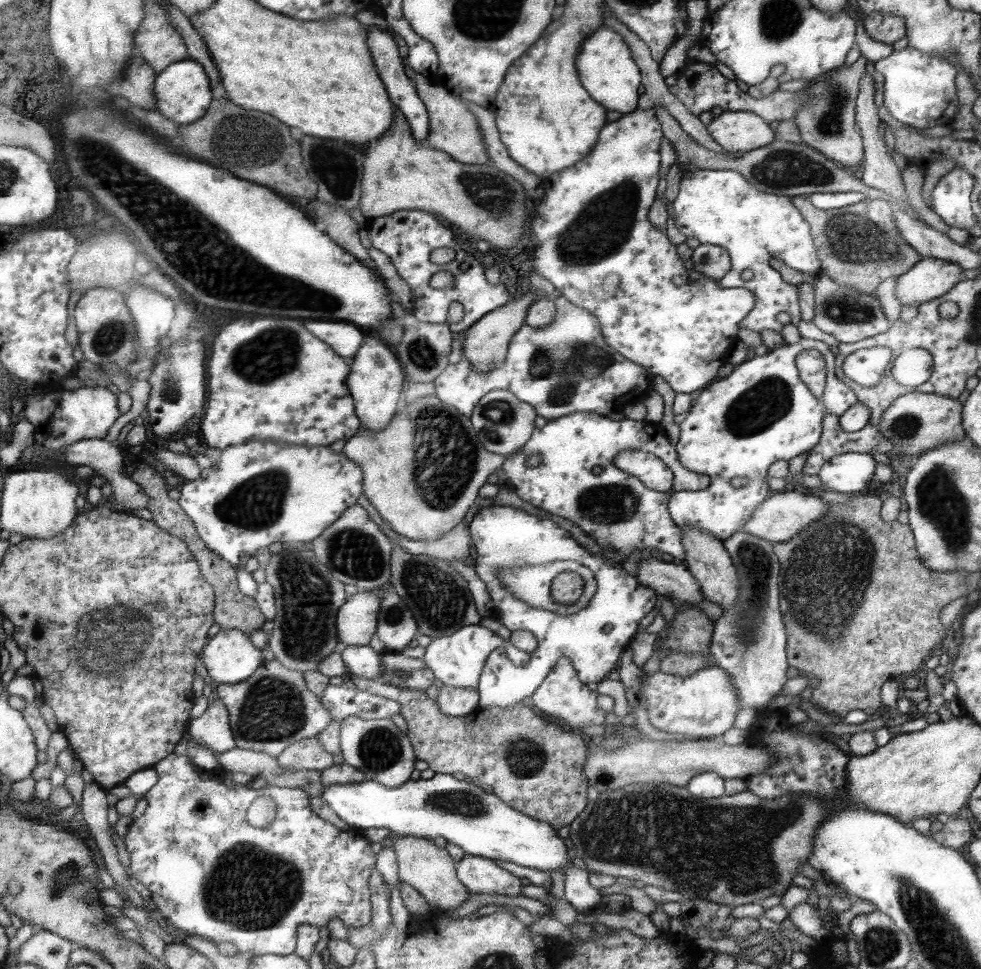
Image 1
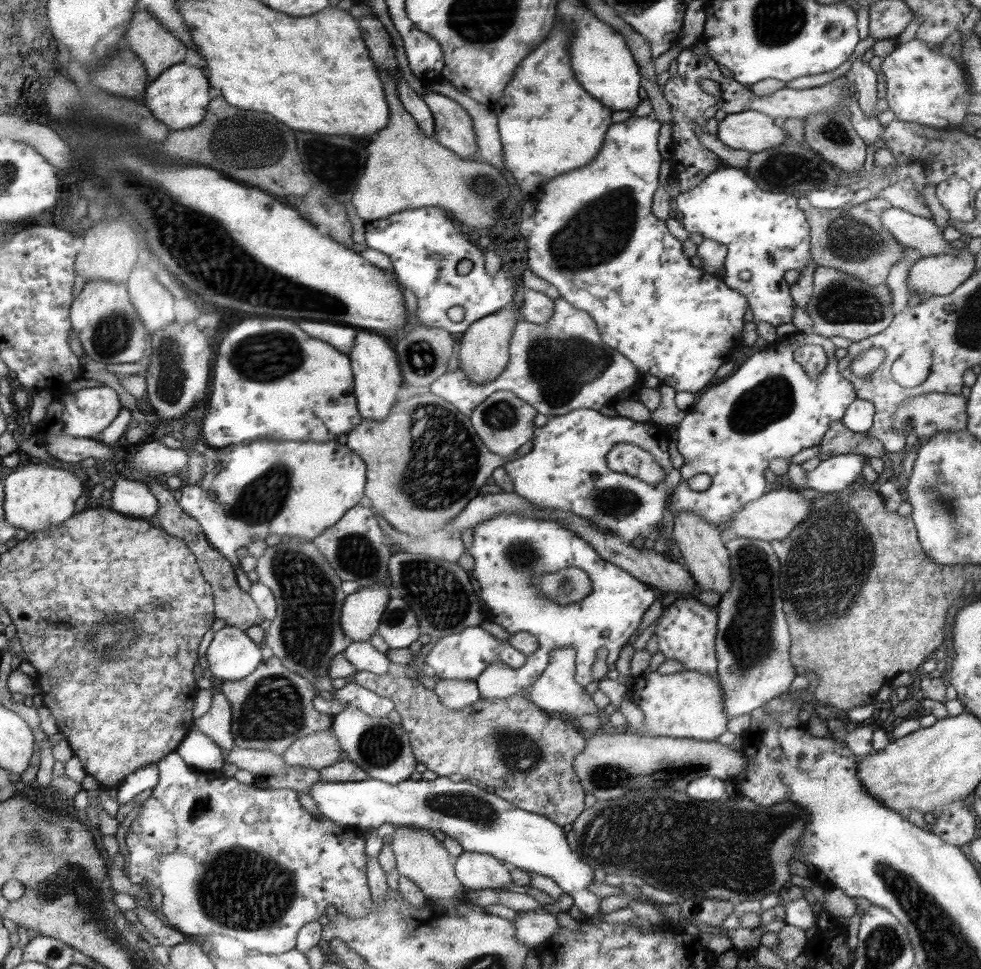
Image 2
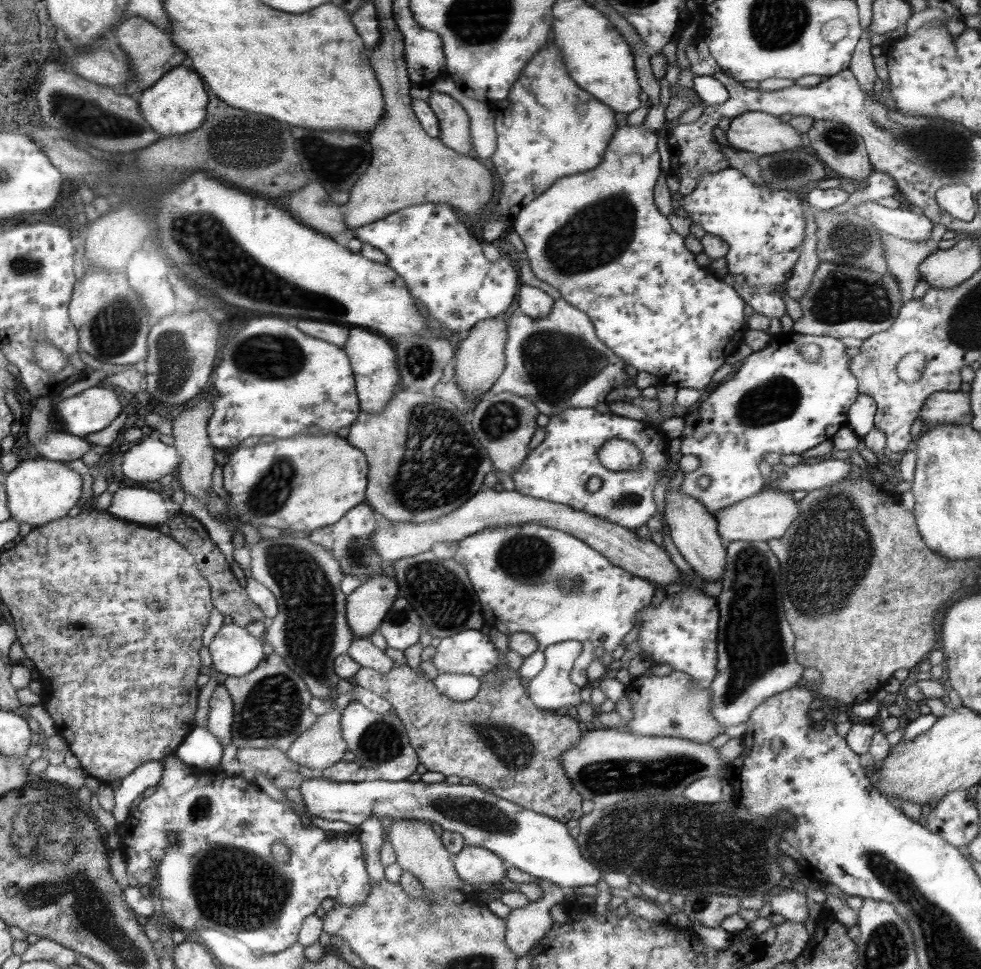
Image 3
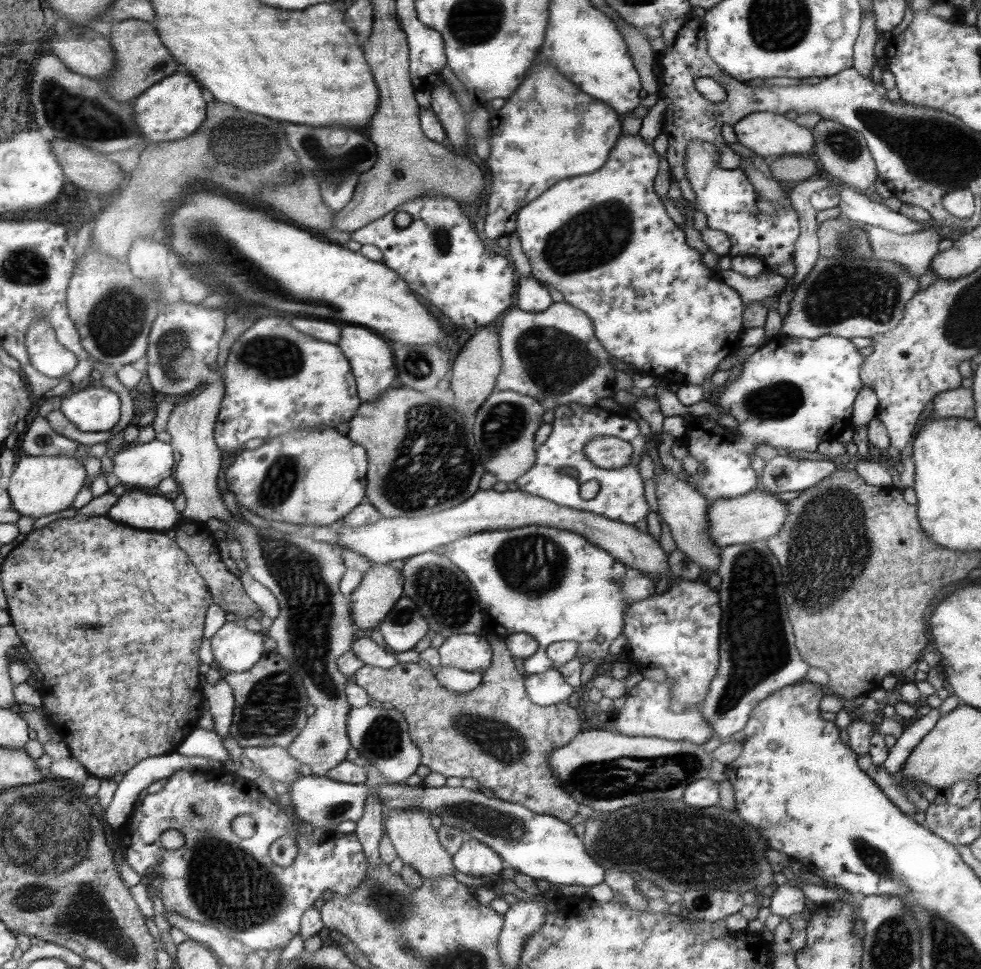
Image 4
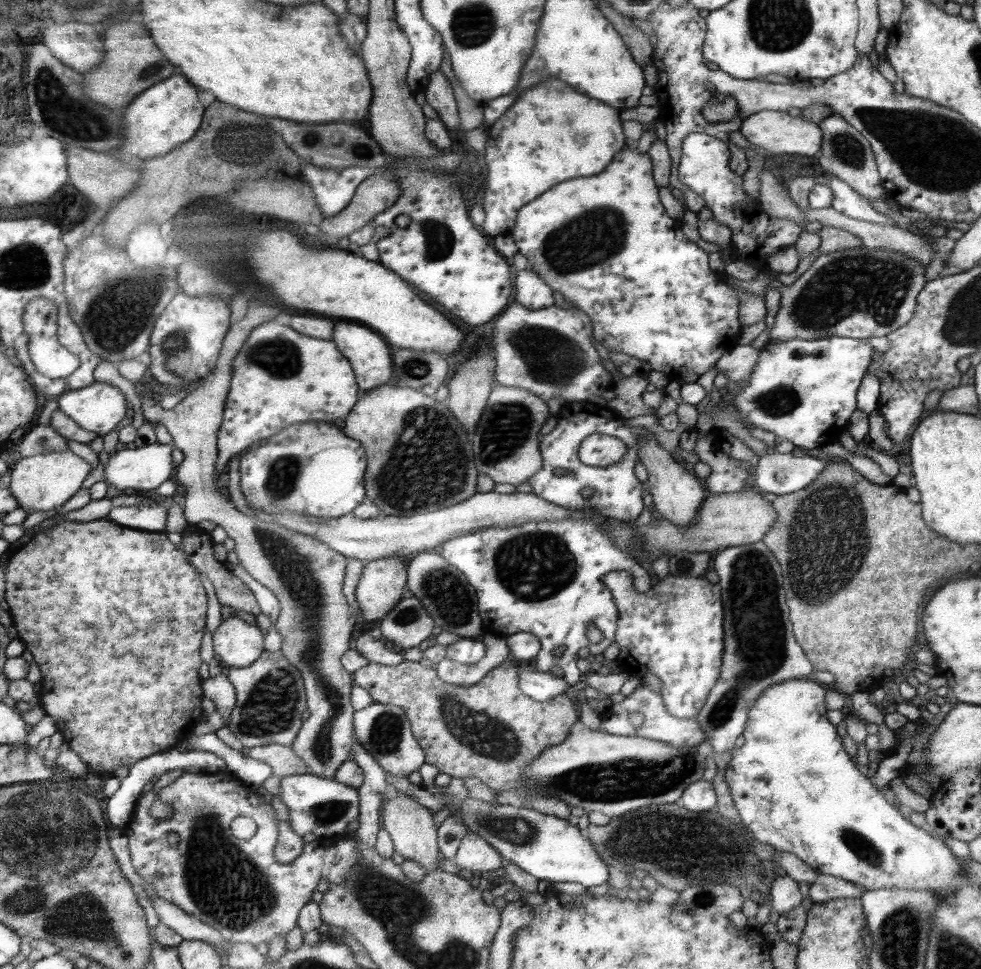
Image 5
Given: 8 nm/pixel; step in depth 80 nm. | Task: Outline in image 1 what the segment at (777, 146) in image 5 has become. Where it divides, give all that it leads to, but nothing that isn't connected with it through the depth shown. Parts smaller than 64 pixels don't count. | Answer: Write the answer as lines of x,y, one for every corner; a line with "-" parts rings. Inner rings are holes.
721,111
704,127
712,141
724,152
744,154
775,140
775,131
752,111

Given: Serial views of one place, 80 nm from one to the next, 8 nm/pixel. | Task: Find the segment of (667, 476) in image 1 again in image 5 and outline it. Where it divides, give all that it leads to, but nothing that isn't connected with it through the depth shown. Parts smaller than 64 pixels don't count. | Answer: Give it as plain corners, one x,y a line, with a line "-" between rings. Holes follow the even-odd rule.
594,433
581,441
579,460
587,467
607,467
619,463
625,444
611,435

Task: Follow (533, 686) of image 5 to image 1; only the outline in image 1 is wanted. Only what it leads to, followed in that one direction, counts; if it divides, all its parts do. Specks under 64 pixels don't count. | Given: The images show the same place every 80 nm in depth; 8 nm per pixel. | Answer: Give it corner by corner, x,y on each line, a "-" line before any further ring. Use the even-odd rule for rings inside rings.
561,657
527,702
532,704
535,709
541,710
546,716
559,718
559,720
567,722
571,728
580,729
589,724
595,724
595,726
603,724
606,712
601,710
596,702
597,695
595,691
587,689
585,684
580,681
576,668
569,663
569,659

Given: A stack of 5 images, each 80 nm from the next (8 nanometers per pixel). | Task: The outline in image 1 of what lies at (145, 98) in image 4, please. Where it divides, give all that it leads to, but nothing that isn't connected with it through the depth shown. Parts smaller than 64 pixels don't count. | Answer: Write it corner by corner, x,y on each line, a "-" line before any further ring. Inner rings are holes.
191,58
173,63
157,77
155,87
158,96
156,98
157,111
173,120
173,122
178,122
180,126
197,122
208,113
212,105
212,86
208,71
200,62

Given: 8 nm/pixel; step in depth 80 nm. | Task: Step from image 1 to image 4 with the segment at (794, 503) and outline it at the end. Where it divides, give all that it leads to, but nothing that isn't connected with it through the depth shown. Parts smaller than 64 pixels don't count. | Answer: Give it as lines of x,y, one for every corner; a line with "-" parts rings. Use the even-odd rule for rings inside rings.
752,490
744,496
720,498
708,505
707,536
718,547
765,541
769,537
775,537
781,531
781,527
785,526
787,516
788,504
785,501
778,500
772,493
765,490

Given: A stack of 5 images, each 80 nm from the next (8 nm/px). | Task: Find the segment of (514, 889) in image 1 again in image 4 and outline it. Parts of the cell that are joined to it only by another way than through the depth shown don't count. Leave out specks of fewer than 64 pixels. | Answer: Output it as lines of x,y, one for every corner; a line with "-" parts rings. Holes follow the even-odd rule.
469,838
452,855
452,865
457,872
470,877
500,875
506,866
504,859
485,843

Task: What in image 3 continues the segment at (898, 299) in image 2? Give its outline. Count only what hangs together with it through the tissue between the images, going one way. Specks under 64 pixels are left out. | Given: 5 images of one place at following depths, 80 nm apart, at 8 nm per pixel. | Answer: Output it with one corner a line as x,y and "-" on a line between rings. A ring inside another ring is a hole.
935,223
932,225
929,238
923,242
911,242
879,232
884,246
884,258
887,259
888,269
886,272
891,274
899,283
902,304
912,298
913,286
919,280
919,262
938,250
936,244
941,240
945,231
946,228
943,223

